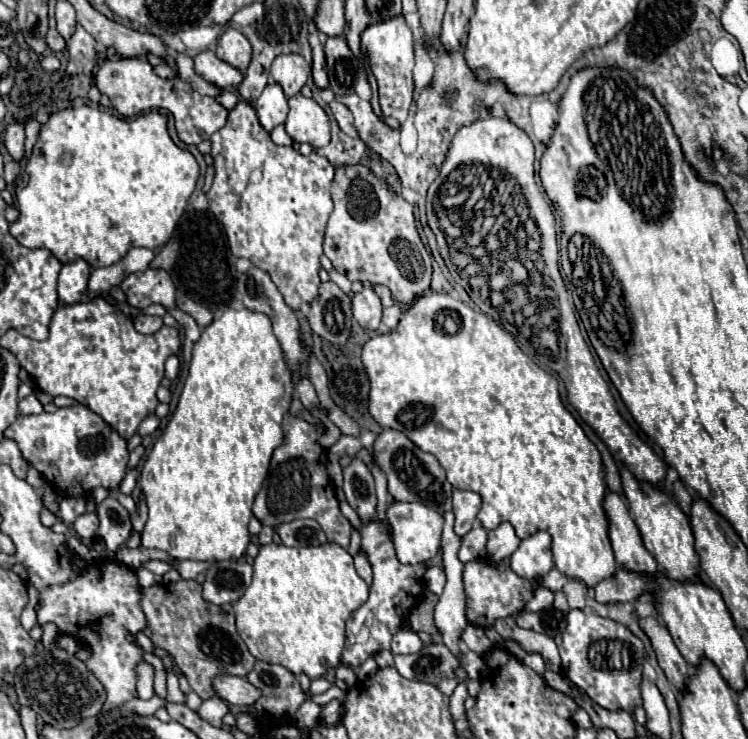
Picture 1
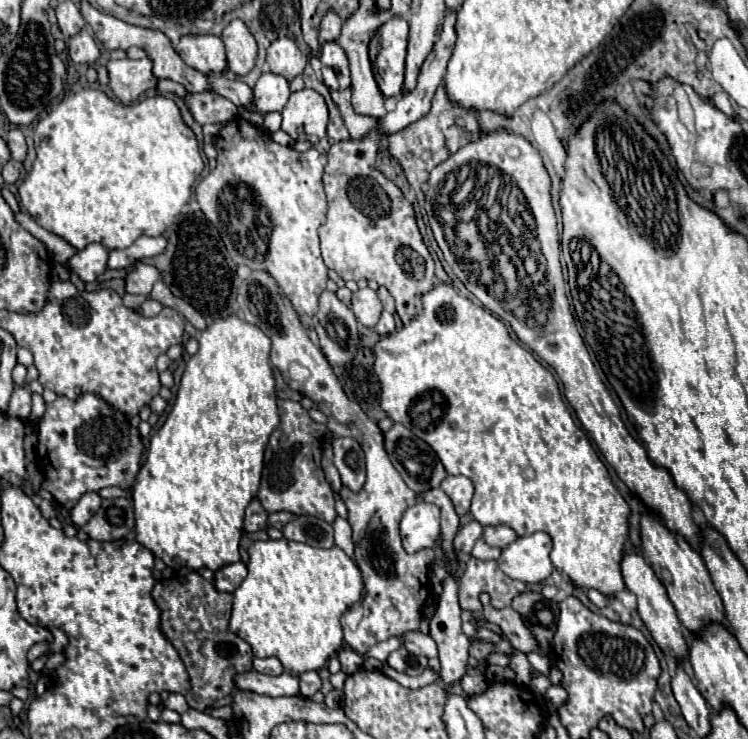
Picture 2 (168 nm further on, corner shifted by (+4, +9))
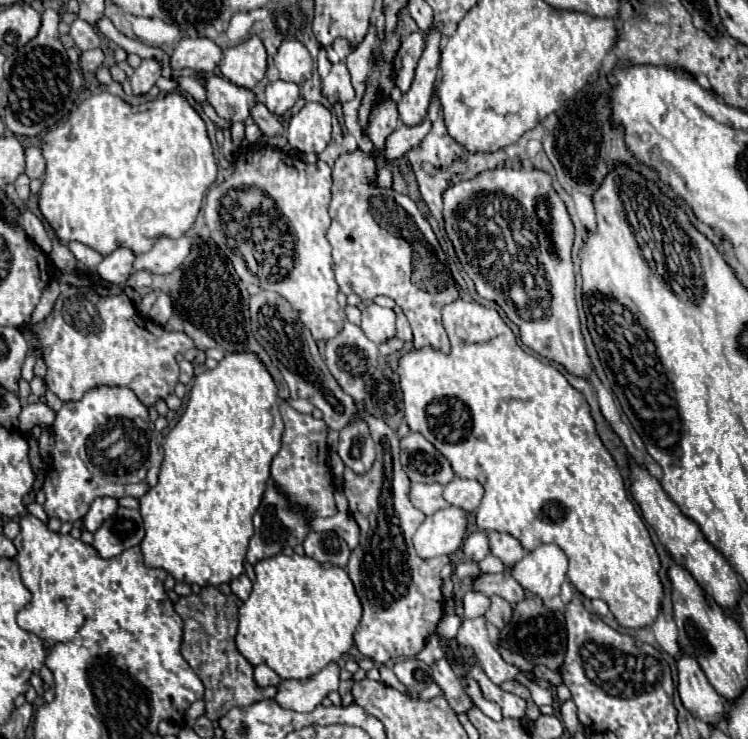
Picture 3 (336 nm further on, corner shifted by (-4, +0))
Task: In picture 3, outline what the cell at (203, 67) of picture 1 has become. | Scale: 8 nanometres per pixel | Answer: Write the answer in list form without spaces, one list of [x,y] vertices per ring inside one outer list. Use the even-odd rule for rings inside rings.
[[[184,37],[174,49],[170,65],[176,71],[194,69],[200,73],[214,73],[214,69],[222,59],[224,59],[222,49],[214,41],[206,37],[196,37],[196,39]]]

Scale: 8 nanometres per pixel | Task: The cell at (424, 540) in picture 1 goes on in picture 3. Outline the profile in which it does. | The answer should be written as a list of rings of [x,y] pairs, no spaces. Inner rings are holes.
[[[446,507],[426,517],[414,535],[414,549],[422,559],[450,555],[464,539],[466,513],[458,507]]]

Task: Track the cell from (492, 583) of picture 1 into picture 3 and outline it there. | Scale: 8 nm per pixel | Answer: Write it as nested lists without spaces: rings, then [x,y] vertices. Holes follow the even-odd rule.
[[[508,571],[494,573],[494,575],[490,575],[490,573],[478,575],[472,583],[472,591],[480,591],[486,597],[500,595],[512,605],[516,605],[524,599],[524,589],[514,581],[514,577]]]

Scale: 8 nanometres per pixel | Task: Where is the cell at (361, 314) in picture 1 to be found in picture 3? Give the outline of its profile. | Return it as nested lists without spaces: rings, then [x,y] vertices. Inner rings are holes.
[[[370,303],[364,311],[362,311],[362,331],[366,333],[368,339],[372,339],[374,343],[382,343],[388,341],[390,337],[394,337],[396,333],[396,313],[388,307],[378,307],[374,303]]]

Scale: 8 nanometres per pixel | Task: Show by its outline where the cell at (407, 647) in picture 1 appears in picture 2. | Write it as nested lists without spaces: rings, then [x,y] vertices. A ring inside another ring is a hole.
[[[408,632],[408,636],[402,636],[402,640],[404,640],[406,650],[412,652],[412,654],[420,654],[420,656],[426,656],[426,658],[438,656],[436,642],[422,632]]]

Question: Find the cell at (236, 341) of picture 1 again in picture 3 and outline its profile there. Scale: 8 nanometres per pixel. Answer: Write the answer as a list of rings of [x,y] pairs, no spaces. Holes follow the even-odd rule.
[[[250,351],[246,353],[226,353],[220,361],[218,361],[218,367],[216,369],[210,369],[210,371],[204,371],[200,373],[196,379],[194,379],[194,385],[190,389],[190,399],[188,399],[188,405],[186,405],[186,411],[184,415],[180,417],[180,421],[176,423],[176,427],[170,429],[170,433],[166,435],[164,439],[164,461],[162,461],[162,467],[160,467],[160,477],[158,477],[158,483],[154,489],[150,489],[148,493],[144,493],[140,497],[140,513],[142,513],[142,519],[144,519],[144,529],[146,529],[146,537],[144,541],[140,543],[142,547],[142,555],[144,555],[144,563],[148,567],[162,567],[166,569],[168,573],[172,573],[172,577],[176,581],[184,581],[188,585],[196,583],[200,587],[206,587],[206,585],[220,585],[220,583],[230,583],[232,579],[236,579],[238,575],[244,573],[244,557],[246,557],[246,549],[248,549],[248,541],[254,533],[254,527],[252,527],[252,517],[262,501],[262,495],[266,491],[266,485],[268,485],[268,479],[270,479],[270,463],[274,459],[274,455],[280,451],[280,445],[282,445],[282,433],[284,433],[284,423],[282,423],[282,417],[280,417],[280,409],[278,409],[278,389],[276,389],[276,383],[272,379],[272,375],[268,373],[268,369],[264,369],[264,363]]]

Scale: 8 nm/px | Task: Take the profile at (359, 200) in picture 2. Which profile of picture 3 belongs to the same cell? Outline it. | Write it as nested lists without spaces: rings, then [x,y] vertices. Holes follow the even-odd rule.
[[[428,119],[420,125],[400,123],[398,129],[386,137],[382,149],[374,149],[372,153],[354,149],[338,157],[332,167],[332,225],[328,229],[328,241],[332,245],[336,281],[344,295],[356,293],[360,299],[386,295],[394,299],[410,321],[414,347],[422,349],[426,345],[434,345],[448,353],[448,337],[442,327],[440,311],[446,303],[458,299],[458,291],[456,281],[446,267],[446,257],[436,235],[432,233],[430,223],[424,219],[416,203],[408,195],[380,187],[376,181],[376,161],[392,167],[398,157],[428,135],[430,127],[432,123]],[[418,247],[424,247],[424,257],[414,257]]]

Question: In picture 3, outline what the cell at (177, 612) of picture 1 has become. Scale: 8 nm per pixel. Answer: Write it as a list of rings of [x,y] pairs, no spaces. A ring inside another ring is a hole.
[[[212,585],[204,587],[200,595],[192,593],[188,597],[178,597],[178,601],[174,603],[176,613],[184,621],[184,637],[180,653],[206,687],[204,703],[206,703],[206,717],[210,721],[218,721],[232,707],[252,705],[256,701],[272,699],[276,695],[276,687],[256,685],[254,667],[236,647],[234,637],[238,629],[240,605],[242,601],[236,595],[224,595]]]

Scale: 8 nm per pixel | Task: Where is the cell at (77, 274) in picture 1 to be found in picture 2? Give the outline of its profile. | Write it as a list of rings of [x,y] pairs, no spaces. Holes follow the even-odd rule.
[[[88,244],[68,260],[68,268],[74,270],[84,282],[94,282],[108,268],[108,254],[110,250],[104,244]]]

